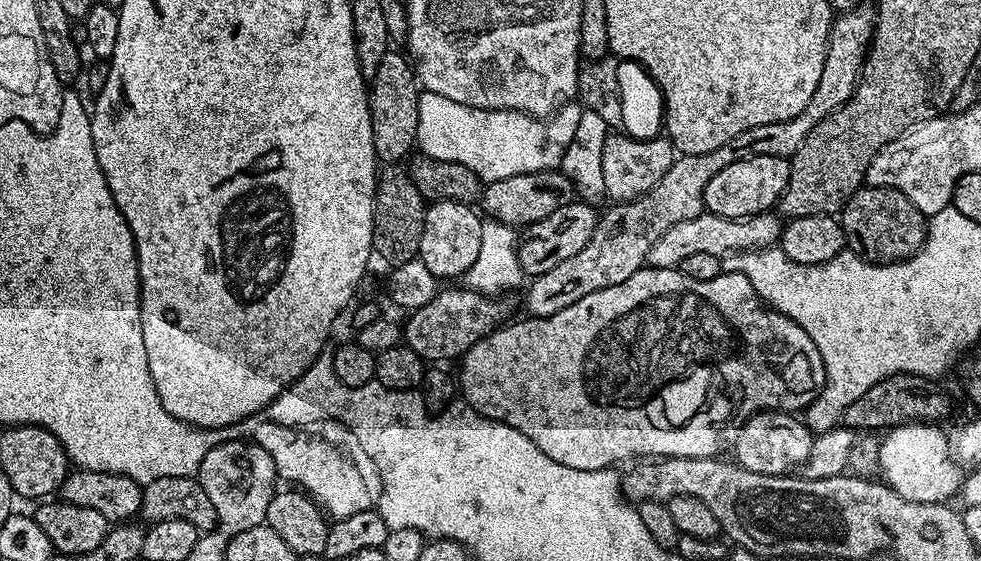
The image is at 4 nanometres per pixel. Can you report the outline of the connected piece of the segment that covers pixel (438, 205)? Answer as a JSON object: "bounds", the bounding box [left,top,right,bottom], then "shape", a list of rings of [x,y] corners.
{"bounds":[419,200,482,278],"shape":[[[437,200],[429,203],[425,210],[425,220],[422,226],[419,263],[426,266],[426,270],[434,278],[440,276],[460,276],[471,273],[474,262],[478,258],[478,250],[482,246],[482,216],[471,204],[459,204],[453,200]]]}

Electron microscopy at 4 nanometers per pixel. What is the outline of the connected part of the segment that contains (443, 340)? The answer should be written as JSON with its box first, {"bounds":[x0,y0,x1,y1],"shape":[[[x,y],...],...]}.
{"bounds":[416,288,500,362],"shape":[[[448,288],[442,292],[437,291],[416,312],[416,316],[420,318],[418,326],[426,342],[425,359],[430,362],[461,359],[470,346],[476,345],[482,337],[493,331],[494,323],[491,323],[497,318],[500,308],[491,300],[493,300],[491,297],[470,288],[466,290]]]}

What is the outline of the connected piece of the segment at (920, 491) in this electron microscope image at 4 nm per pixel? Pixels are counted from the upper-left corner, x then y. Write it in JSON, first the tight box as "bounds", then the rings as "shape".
{"bounds":[878,422,962,504],"shape":[[[932,422],[901,424],[891,429],[888,436],[878,444],[878,468],[884,471],[883,483],[902,498],[914,503],[943,504],[962,488],[961,465],[957,464],[951,451],[950,440]]]}

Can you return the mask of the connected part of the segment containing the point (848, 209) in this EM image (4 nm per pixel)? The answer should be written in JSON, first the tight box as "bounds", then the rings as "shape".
{"bounds":[838,186,926,264],"shape":[[[861,186],[844,204],[838,216],[844,228],[844,238],[851,251],[862,253],[865,261],[874,264],[894,264],[916,255],[924,245],[926,218],[902,194],[893,188]]]}

